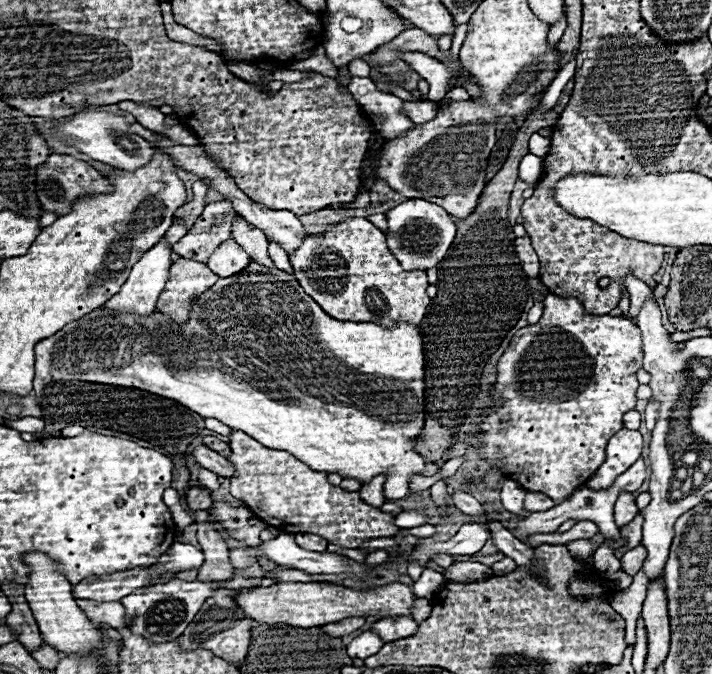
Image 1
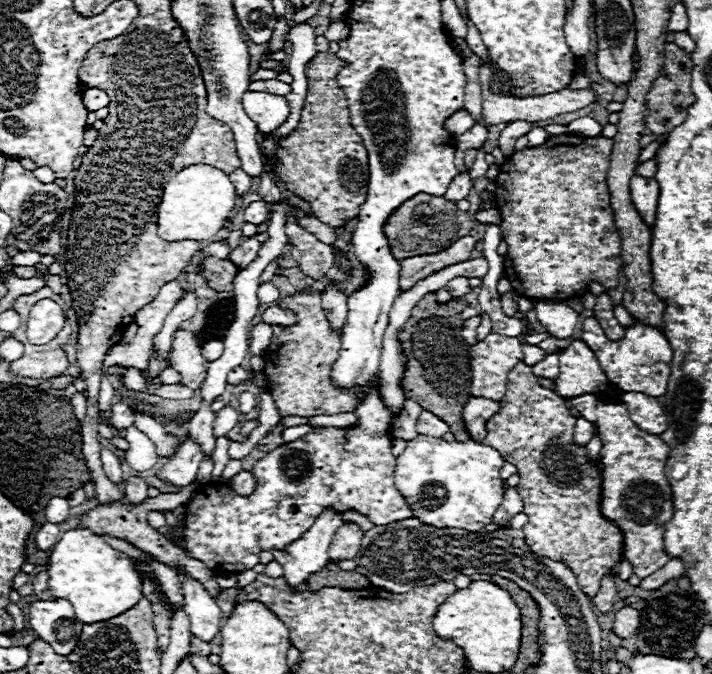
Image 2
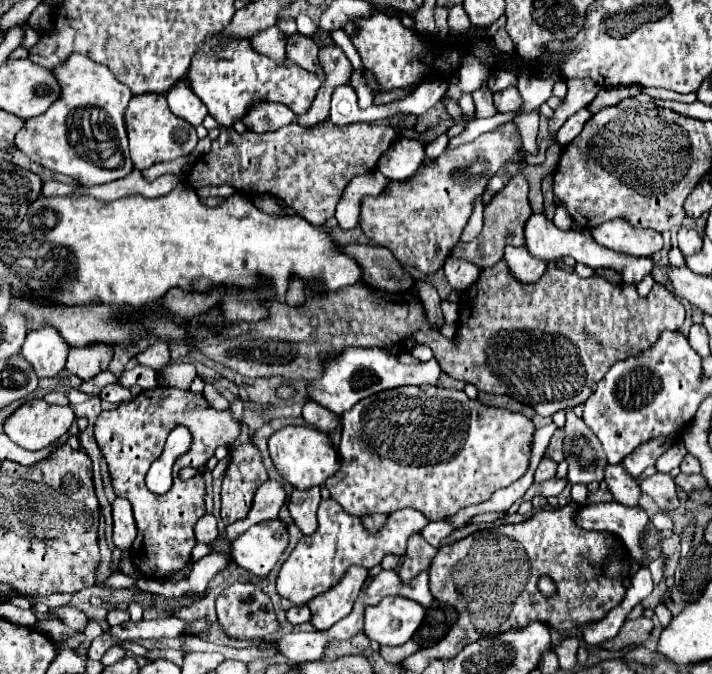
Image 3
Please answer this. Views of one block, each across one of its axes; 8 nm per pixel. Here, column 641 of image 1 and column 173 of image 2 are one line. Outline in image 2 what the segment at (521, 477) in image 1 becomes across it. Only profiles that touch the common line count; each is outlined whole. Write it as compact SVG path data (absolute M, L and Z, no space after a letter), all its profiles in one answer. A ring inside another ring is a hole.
M178 328L172 338L172 350L170 350L170 368L180 372L182 380L180 386L188 386L192 390L198 390L204 382L208 360L202 356L202 344L196 332Z

